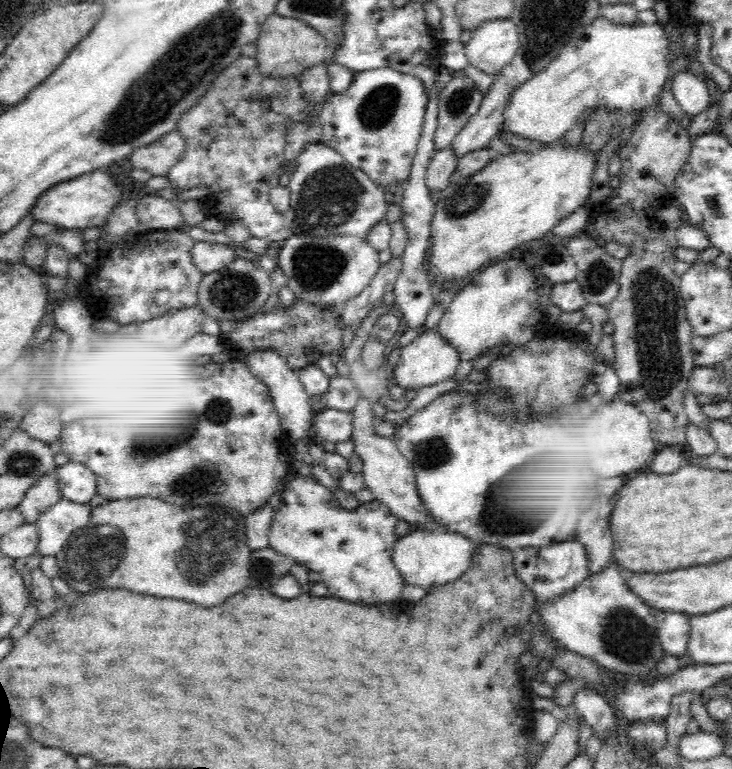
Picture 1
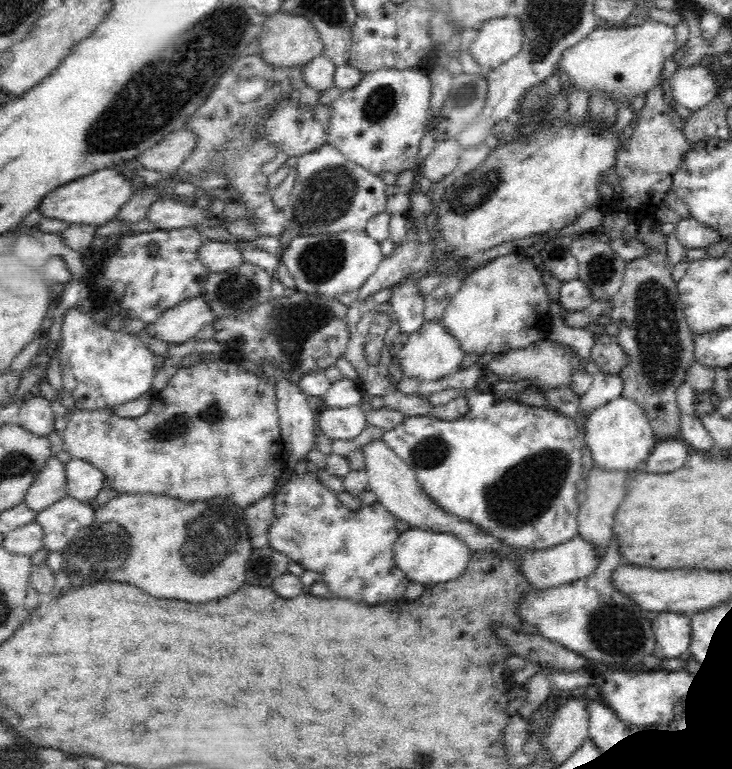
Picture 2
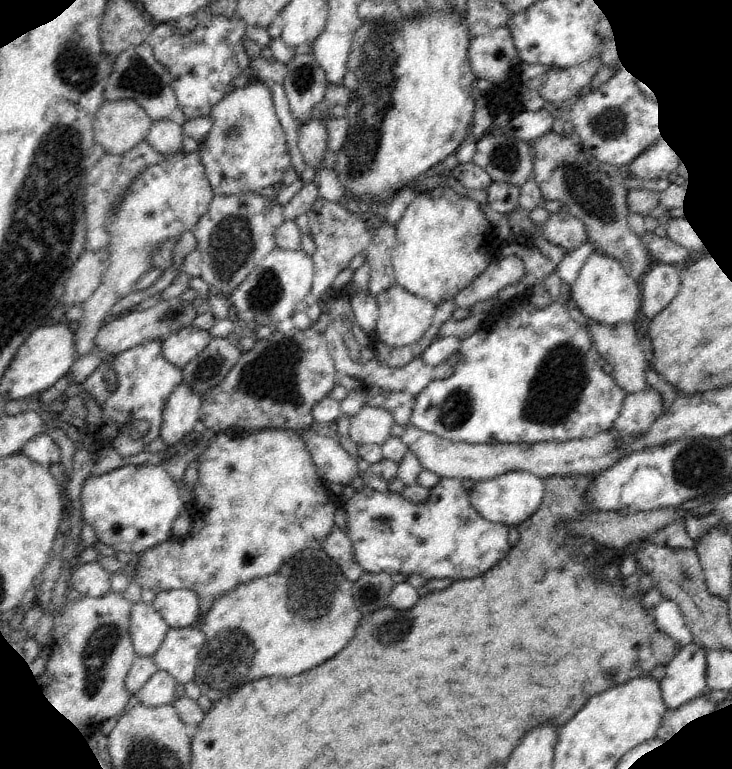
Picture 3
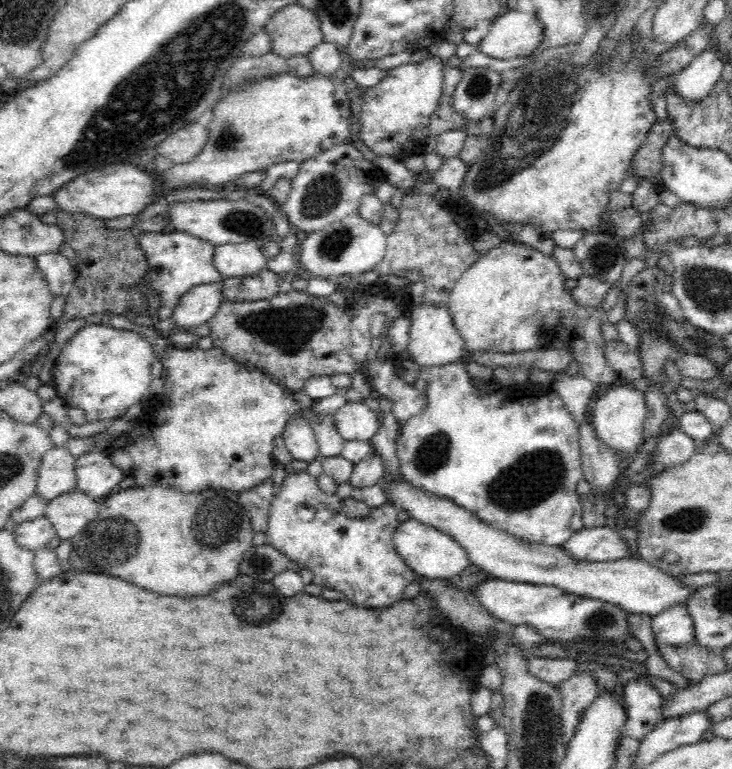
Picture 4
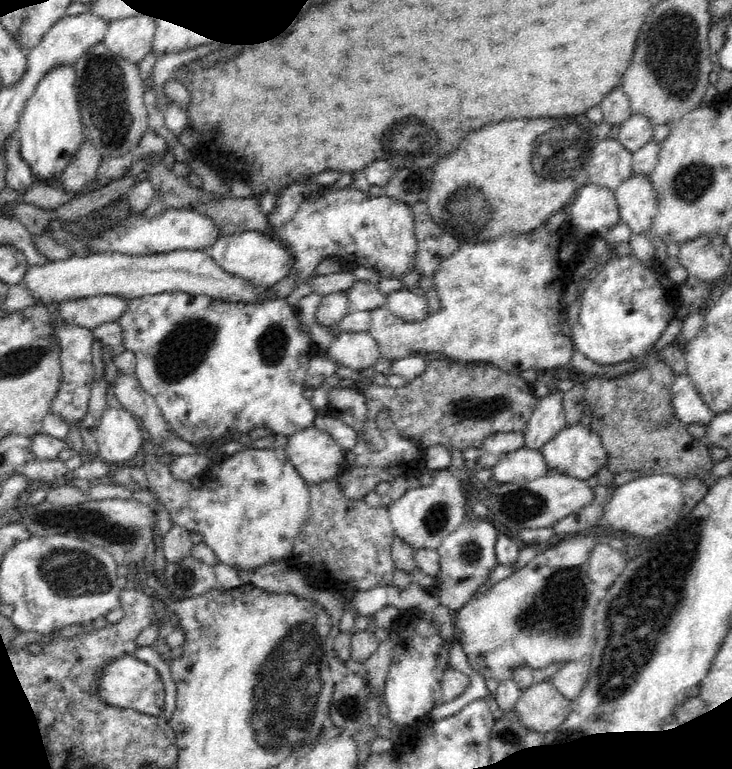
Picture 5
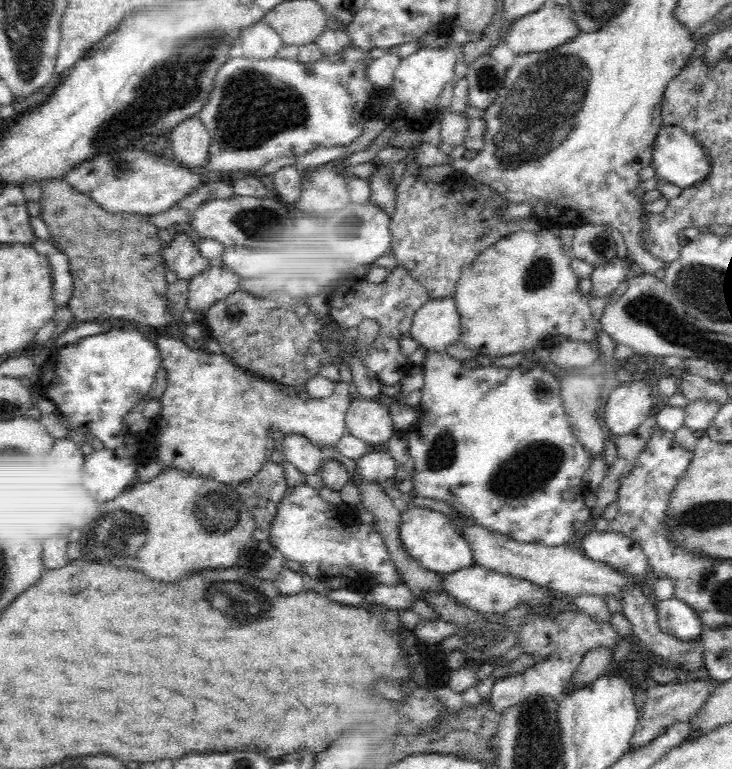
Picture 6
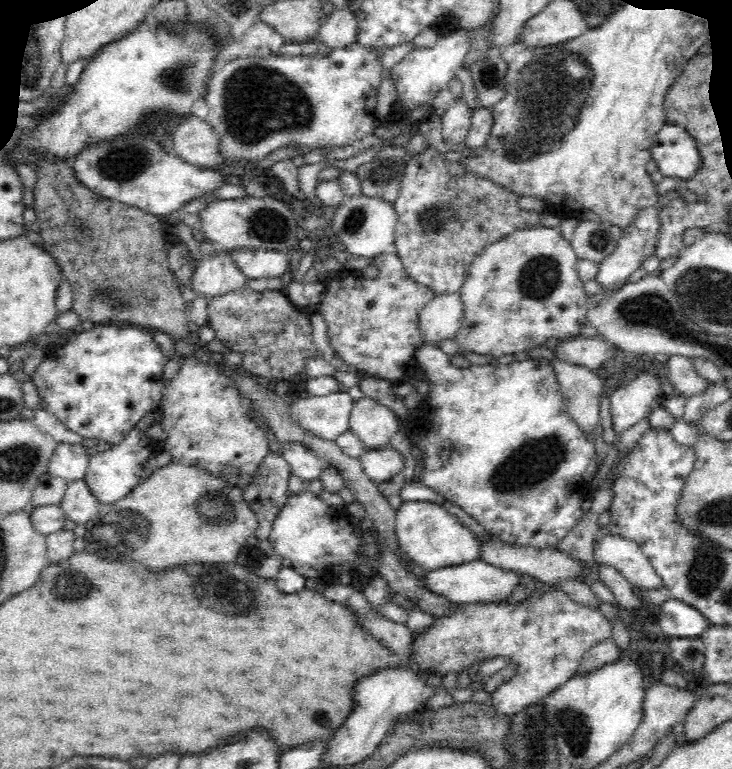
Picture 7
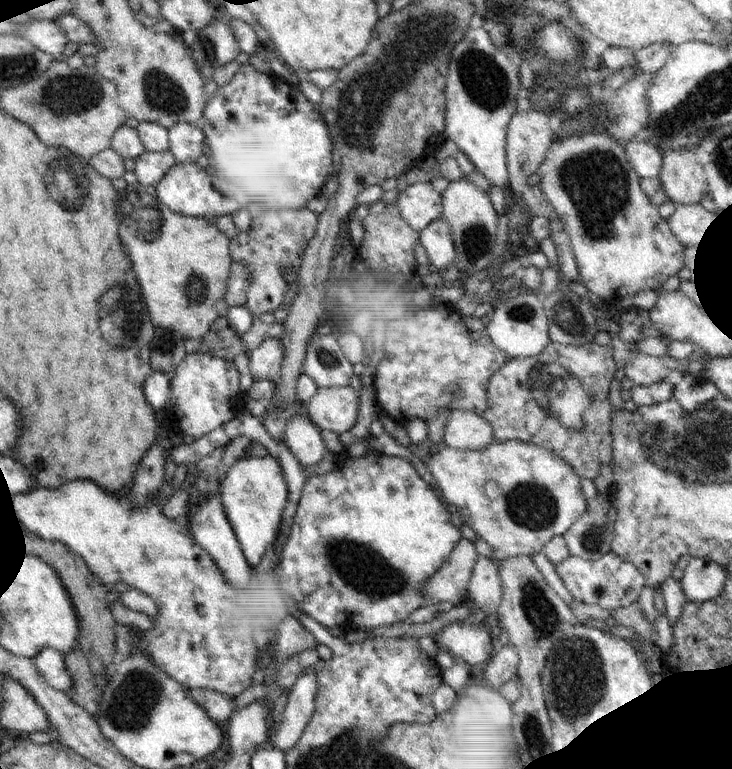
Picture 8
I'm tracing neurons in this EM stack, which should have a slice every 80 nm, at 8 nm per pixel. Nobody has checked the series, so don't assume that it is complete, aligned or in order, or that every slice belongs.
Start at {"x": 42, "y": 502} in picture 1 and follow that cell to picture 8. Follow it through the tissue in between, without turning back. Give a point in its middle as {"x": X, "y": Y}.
{"x": 185, "y": 142}

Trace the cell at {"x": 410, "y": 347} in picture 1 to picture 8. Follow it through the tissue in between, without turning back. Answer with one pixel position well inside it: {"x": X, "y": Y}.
{"x": 467, "y": 431}

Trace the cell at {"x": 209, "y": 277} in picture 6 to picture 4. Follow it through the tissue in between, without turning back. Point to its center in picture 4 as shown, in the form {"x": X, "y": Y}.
{"x": 197, "y": 307}

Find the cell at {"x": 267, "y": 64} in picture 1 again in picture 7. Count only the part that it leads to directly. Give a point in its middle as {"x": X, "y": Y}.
{"x": 300, "y": 19}

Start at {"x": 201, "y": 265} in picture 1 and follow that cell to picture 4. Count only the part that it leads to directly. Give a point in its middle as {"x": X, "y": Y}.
{"x": 235, "y": 259}

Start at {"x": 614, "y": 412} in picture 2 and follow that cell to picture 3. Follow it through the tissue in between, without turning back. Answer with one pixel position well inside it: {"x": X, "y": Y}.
{"x": 604, "y": 292}

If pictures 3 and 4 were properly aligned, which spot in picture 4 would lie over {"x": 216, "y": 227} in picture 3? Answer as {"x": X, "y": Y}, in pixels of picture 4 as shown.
{"x": 319, "y": 172}

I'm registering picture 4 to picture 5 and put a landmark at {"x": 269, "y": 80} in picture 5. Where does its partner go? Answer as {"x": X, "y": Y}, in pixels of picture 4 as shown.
{"x": 372, "y": 706}

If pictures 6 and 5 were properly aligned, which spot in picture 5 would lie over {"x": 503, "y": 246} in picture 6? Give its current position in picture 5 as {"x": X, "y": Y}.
{"x": 276, "y": 553}

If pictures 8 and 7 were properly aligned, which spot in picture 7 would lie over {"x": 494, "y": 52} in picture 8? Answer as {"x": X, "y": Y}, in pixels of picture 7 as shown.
{"x": 107, "y": 140}

